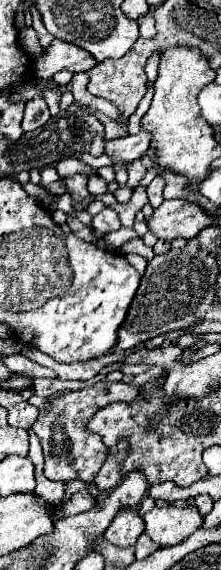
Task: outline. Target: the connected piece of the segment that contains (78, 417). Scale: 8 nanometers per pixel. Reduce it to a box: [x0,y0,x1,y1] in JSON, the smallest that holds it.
[33,377,139,483]

